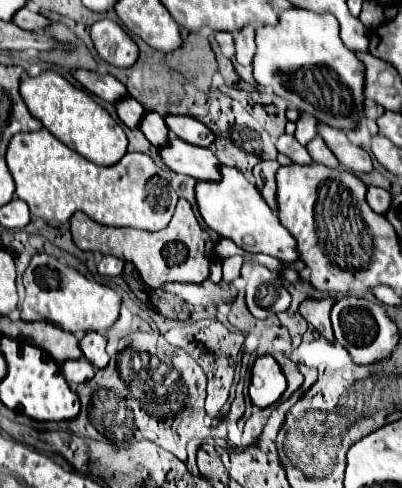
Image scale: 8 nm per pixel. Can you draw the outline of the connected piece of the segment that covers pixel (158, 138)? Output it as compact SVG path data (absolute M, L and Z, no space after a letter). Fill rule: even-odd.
M148 112L144 118L144 124L140 124L140 130L152 146L156 146L156 148L168 146L168 126L166 126L162 116Z

